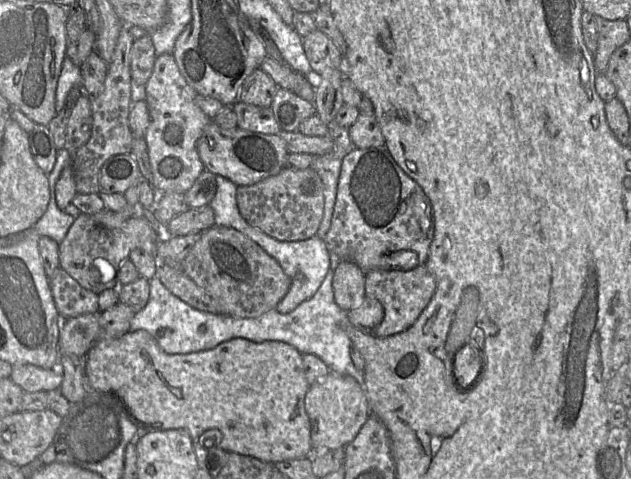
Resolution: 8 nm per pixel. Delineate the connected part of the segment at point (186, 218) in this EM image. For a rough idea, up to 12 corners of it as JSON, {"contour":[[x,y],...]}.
{"contour":[[210,205],[189,208],[163,230],[166,236],[203,233],[214,225]]}

